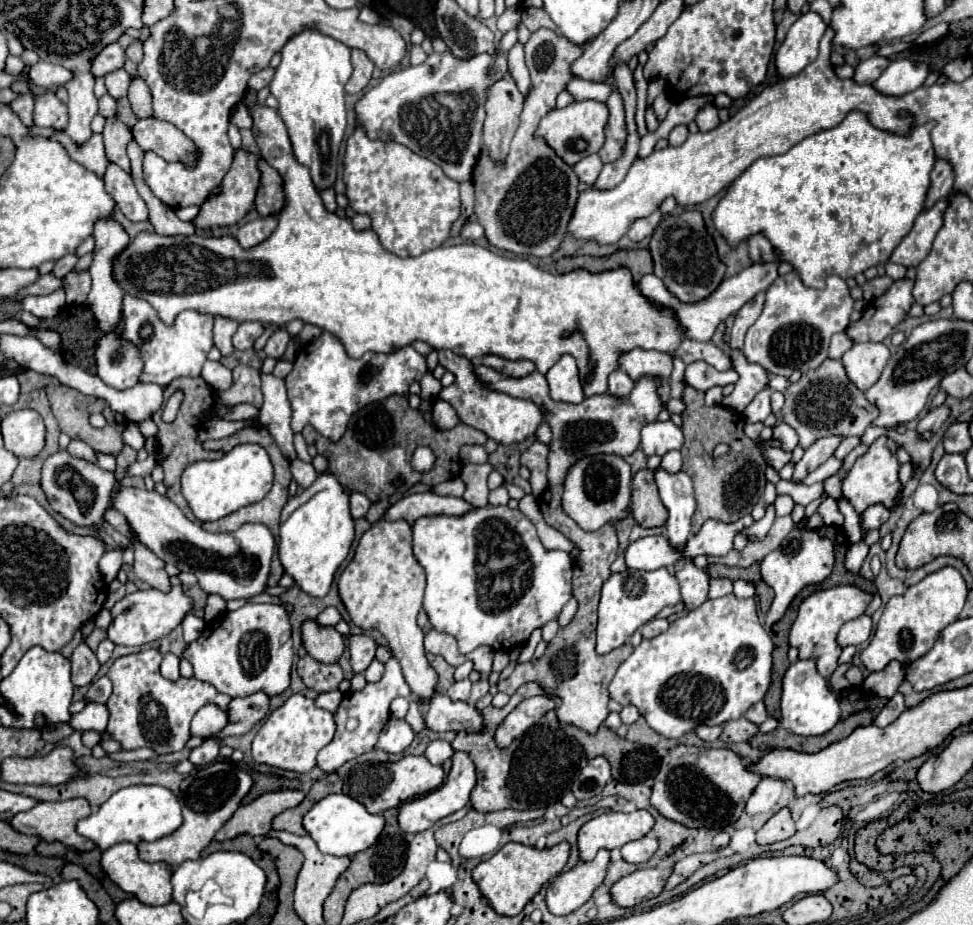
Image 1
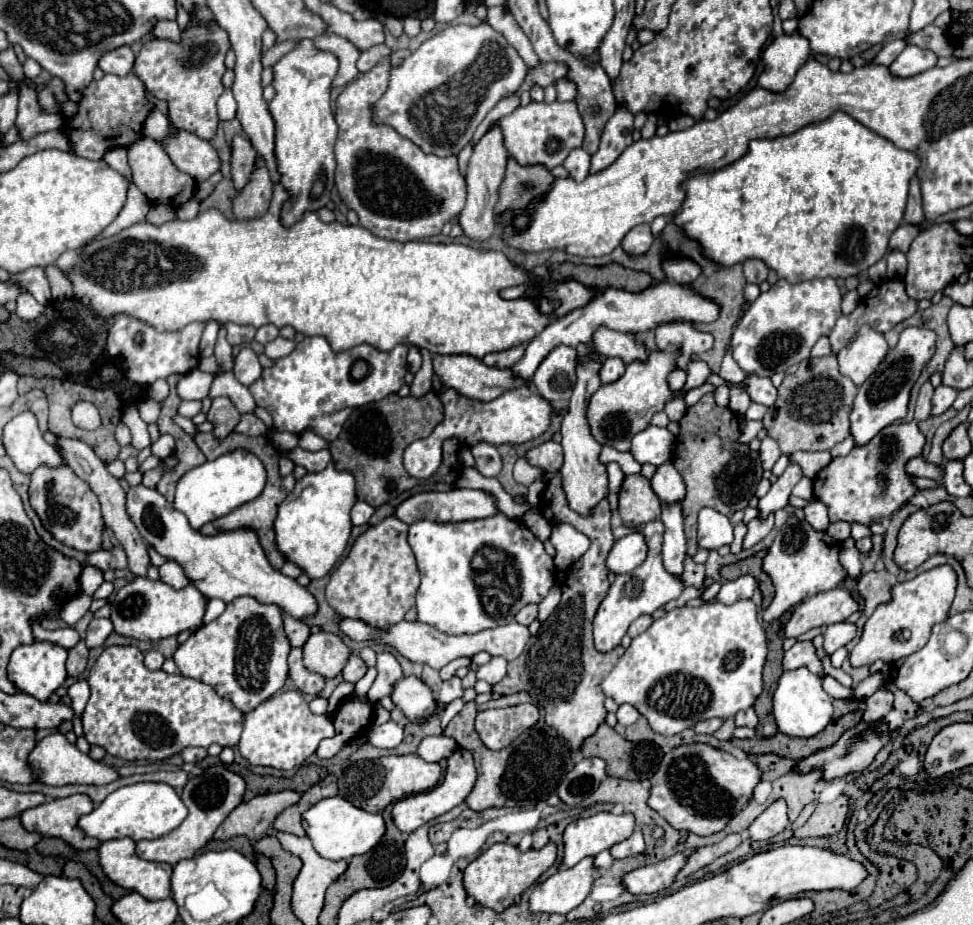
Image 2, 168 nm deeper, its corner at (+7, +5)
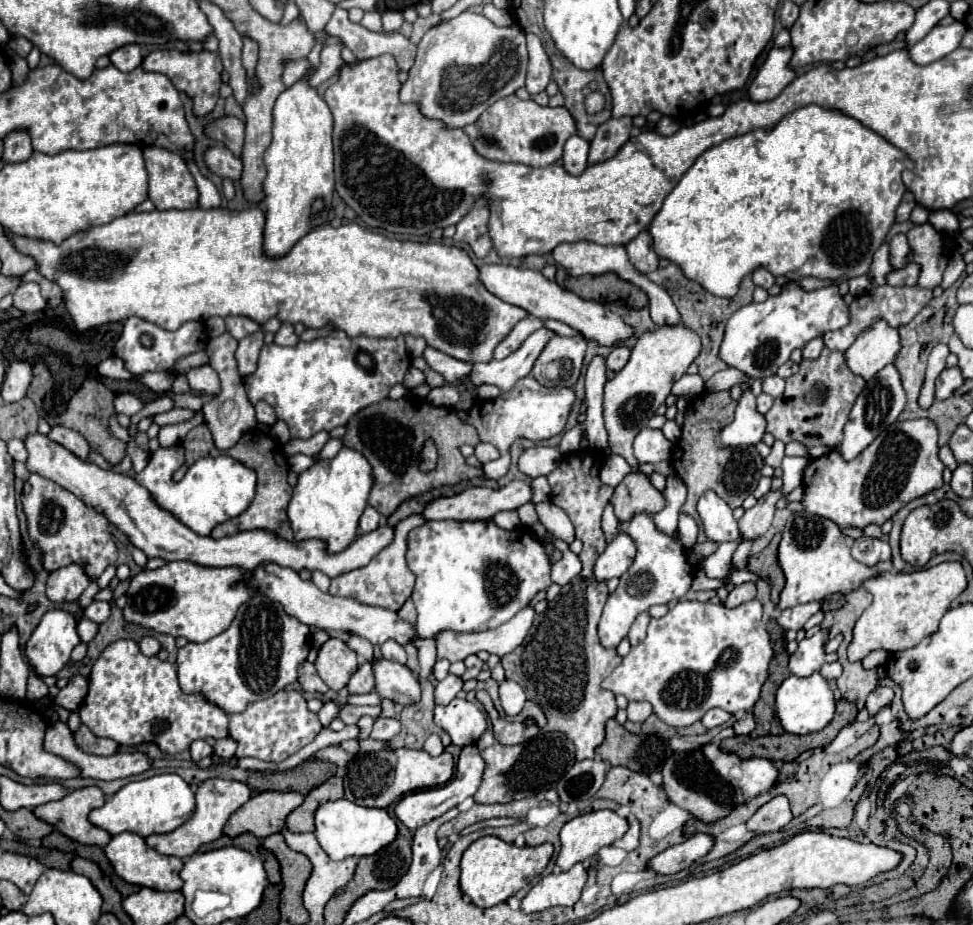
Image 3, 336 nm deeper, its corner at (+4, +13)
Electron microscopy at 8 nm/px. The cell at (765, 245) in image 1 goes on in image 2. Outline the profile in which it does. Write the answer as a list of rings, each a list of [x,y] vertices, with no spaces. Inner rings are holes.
[[[750,259],[750,261],[744,263],[744,277],[746,277],[748,283],[760,285],[768,277],[768,267],[762,261],[758,261],[758,259]]]

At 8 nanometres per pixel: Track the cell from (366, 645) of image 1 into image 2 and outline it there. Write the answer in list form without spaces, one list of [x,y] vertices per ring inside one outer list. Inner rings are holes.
[[[352,655],[352,657],[348,659],[344,671],[342,671],[344,681],[348,681],[348,683],[356,683],[358,679],[362,679],[362,677],[366,675],[366,669],[368,669],[368,667],[364,665],[364,661],[362,661],[358,655]]]

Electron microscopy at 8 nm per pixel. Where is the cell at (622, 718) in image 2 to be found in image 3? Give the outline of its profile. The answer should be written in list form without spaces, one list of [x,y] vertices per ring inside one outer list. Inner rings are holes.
[[[631,701],[627,705],[627,719],[629,721],[645,721],[653,713],[653,707],[647,701]]]

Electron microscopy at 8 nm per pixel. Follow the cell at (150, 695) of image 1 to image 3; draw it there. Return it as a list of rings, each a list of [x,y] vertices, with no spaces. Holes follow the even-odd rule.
[[[119,639],[111,643],[109,647],[105,647],[101,657],[93,663],[87,695],[81,703],[79,717],[83,725],[87,725],[97,737],[109,737],[125,747],[155,743],[163,753],[171,753],[171,755],[181,753],[195,739],[229,737],[229,715],[221,707],[207,701],[201,693],[183,693],[177,683],[177,669],[171,663],[161,661],[157,657],[145,657],[139,645],[131,639]]]

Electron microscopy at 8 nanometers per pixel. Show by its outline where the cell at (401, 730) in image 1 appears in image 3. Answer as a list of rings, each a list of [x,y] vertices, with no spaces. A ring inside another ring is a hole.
[[[379,717],[379,719],[375,719],[371,737],[373,737],[373,739],[381,739],[381,741],[389,741],[389,739],[393,739],[399,731],[401,731],[401,723],[399,723],[397,719]]]

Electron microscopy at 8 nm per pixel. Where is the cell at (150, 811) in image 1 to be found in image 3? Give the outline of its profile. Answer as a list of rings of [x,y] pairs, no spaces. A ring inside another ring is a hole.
[[[175,773],[153,775],[143,781],[131,781],[121,787],[111,799],[105,801],[103,807],[97,807],[89,813],[89,821],[111,835],[133,831],[141,837],[149,837],[153,833],[167,833],[185,823],[195,811],[195,795],[191,787]]]

